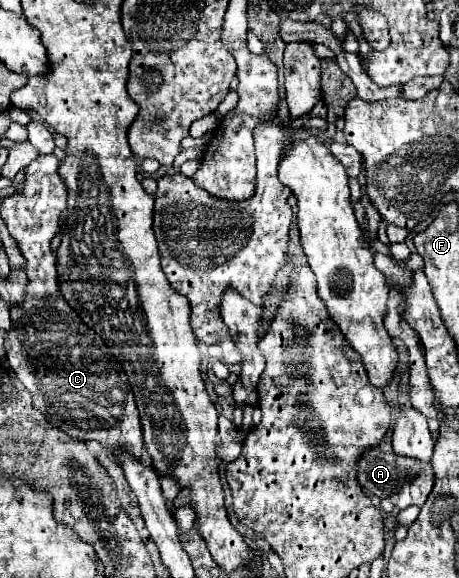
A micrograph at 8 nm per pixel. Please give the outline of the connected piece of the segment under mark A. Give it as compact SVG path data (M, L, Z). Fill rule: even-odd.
M370 446L358 458L358 484L376 498L388 498L396 508L404 510L412 504L422 506L432 490L434 474L430 462L414 462L410 458L398 458L396 454L382 452L380 446ZM420 476L420 478L418 478Z

